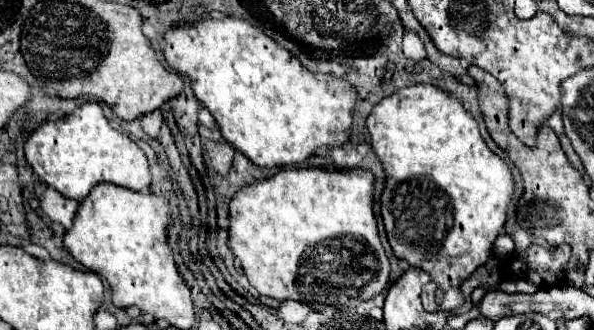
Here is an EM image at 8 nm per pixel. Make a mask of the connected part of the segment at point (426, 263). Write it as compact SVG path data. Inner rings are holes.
M411 85L411 87L405 87L385 99L381 99L371 115L367 117L367 129L369 129L369 135L371 135L371 145L377 153L377 157L381 159L383 167L385 167L385 175L387 175L387 187L381 195L381 215L383 215L383 221L385 221L385 229L387 229L387 237L389 237L389 243L393 247L393 253L399 257L399 259L405 259L409 261L413 267L419 267L423 269L425 273L431 275L431 281L439 283L441 289L445 293L453 293L451 301L459 301L459 305L463 303L463 295L459 291L461 283L479 267L483 265L489 257L491 257L491 249L493 249L493 243L497 239L497 235L501 233L501 229L505 227L505 219L507 219L507 207L509 203L513 201L515 197L515 179L513 179L513 173L509 169L509 165L499 157L495 155L483 141L481 133L479 133L479 125L477 121L473 119L473 115L463 107L463 103L453 97L449 91L445 89L439 89L435 85Z

